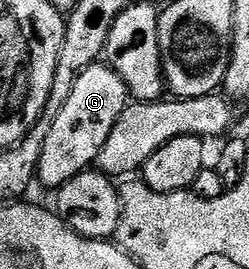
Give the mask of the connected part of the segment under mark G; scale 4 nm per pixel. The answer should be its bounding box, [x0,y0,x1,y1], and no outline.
[36,61,129,189]

